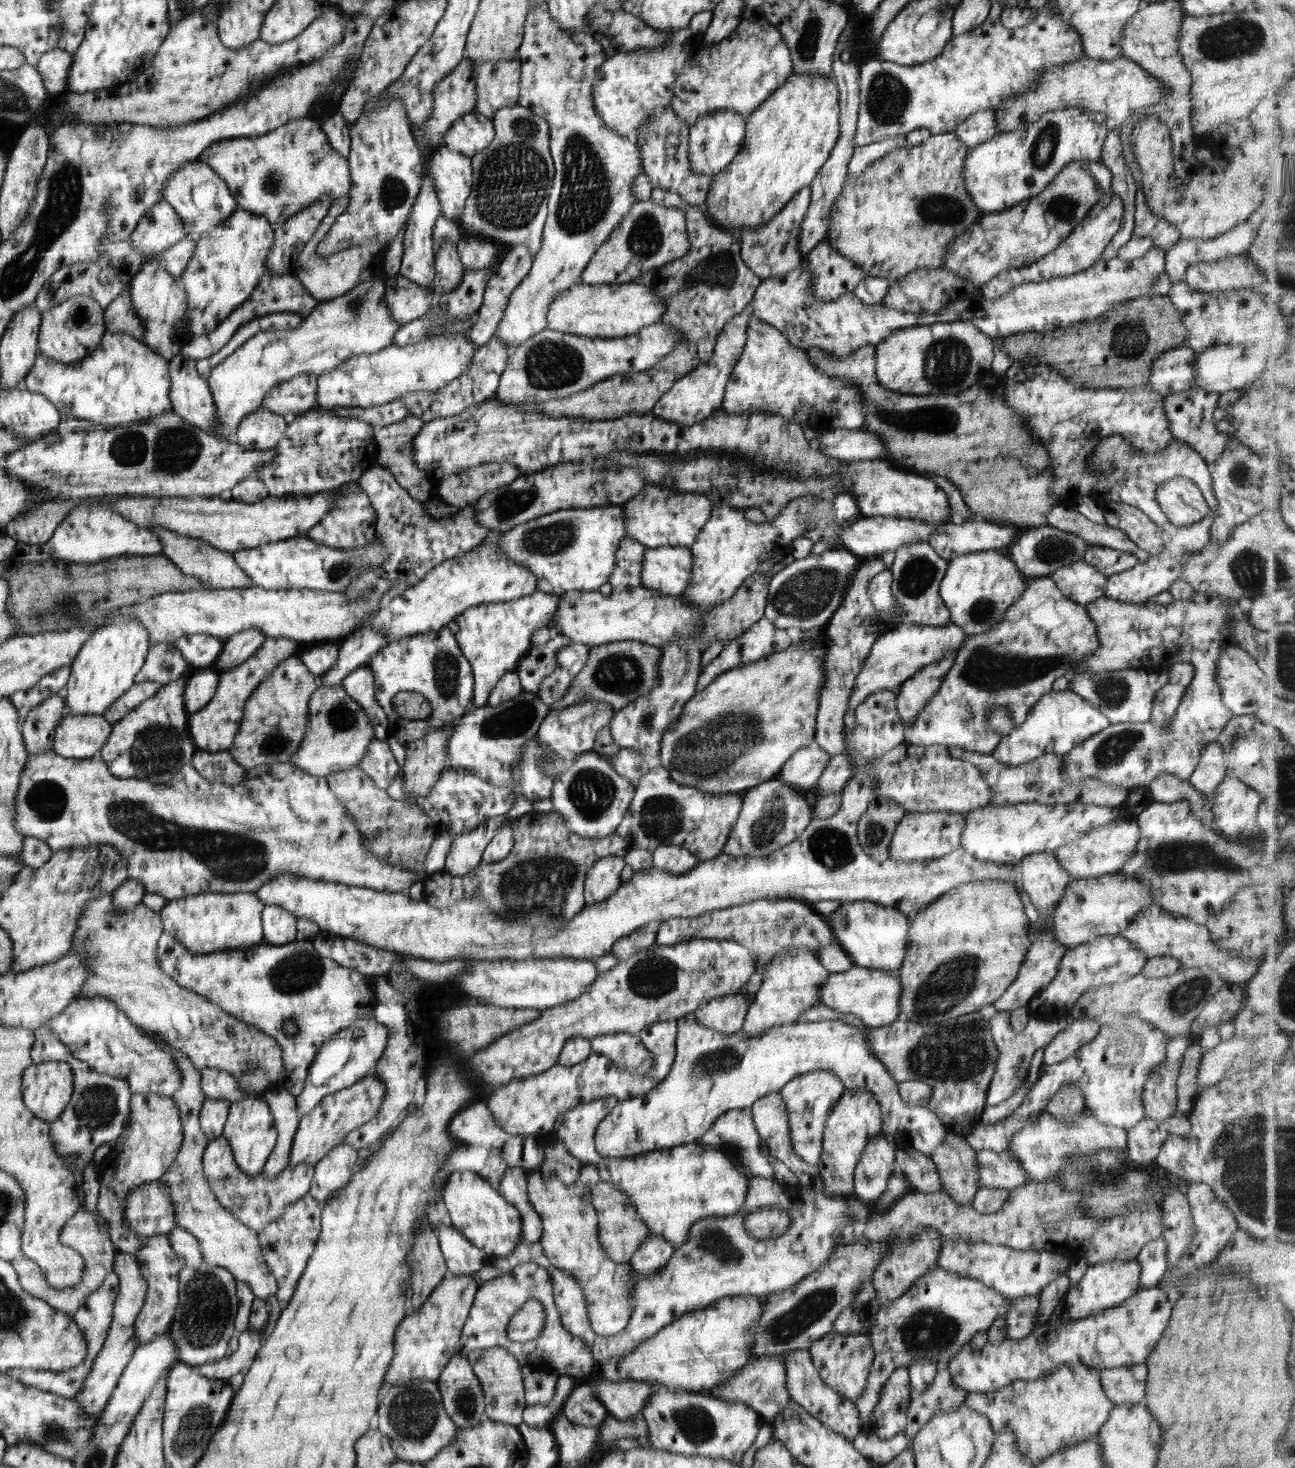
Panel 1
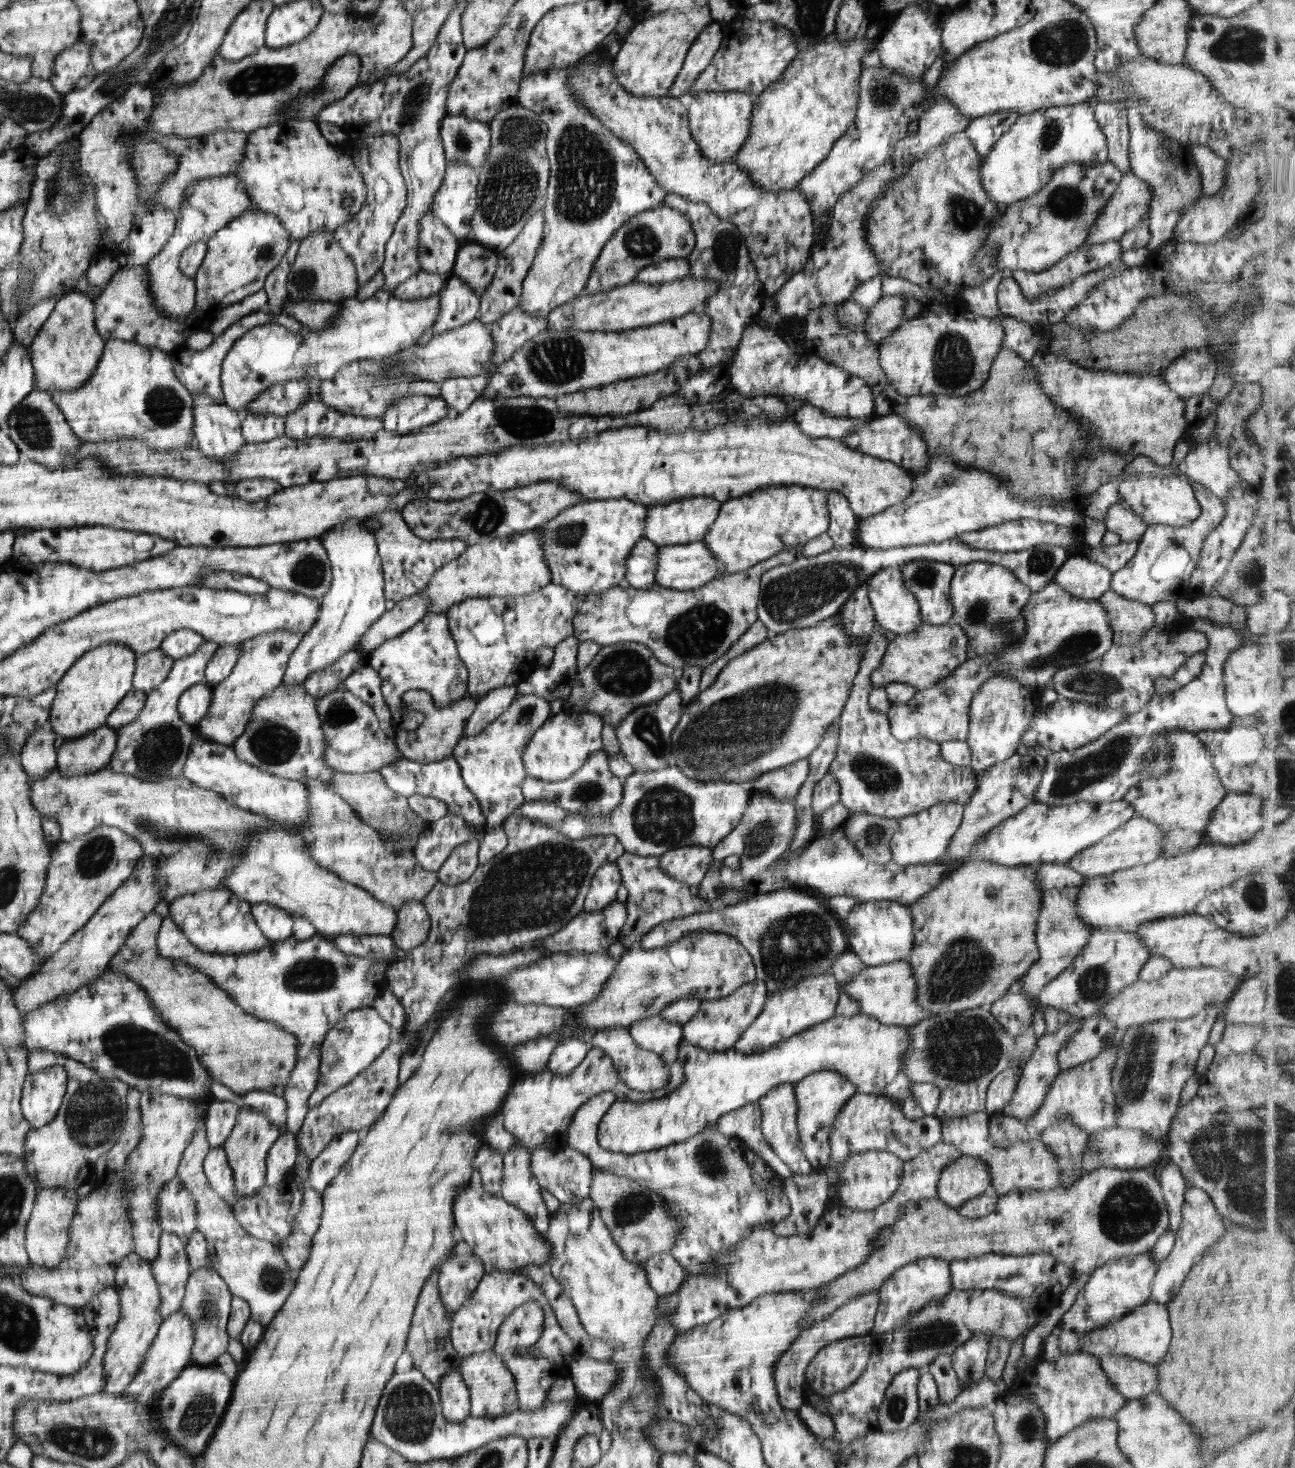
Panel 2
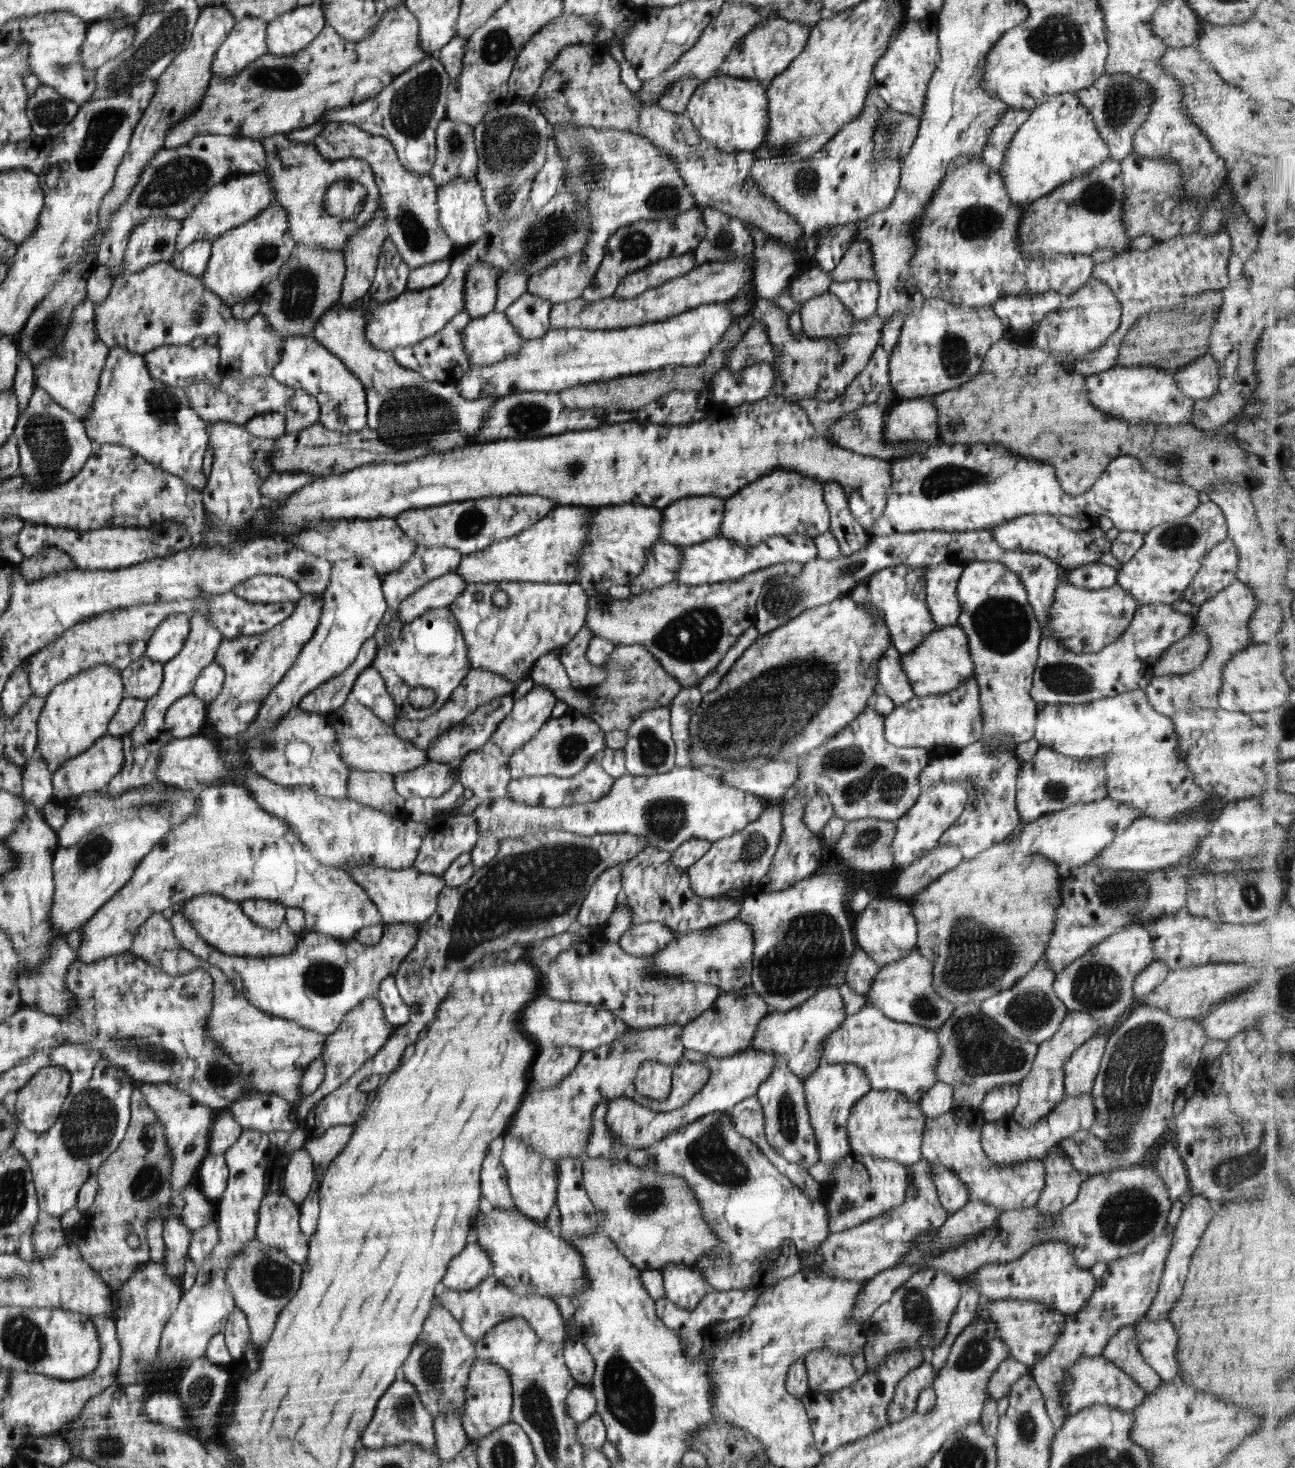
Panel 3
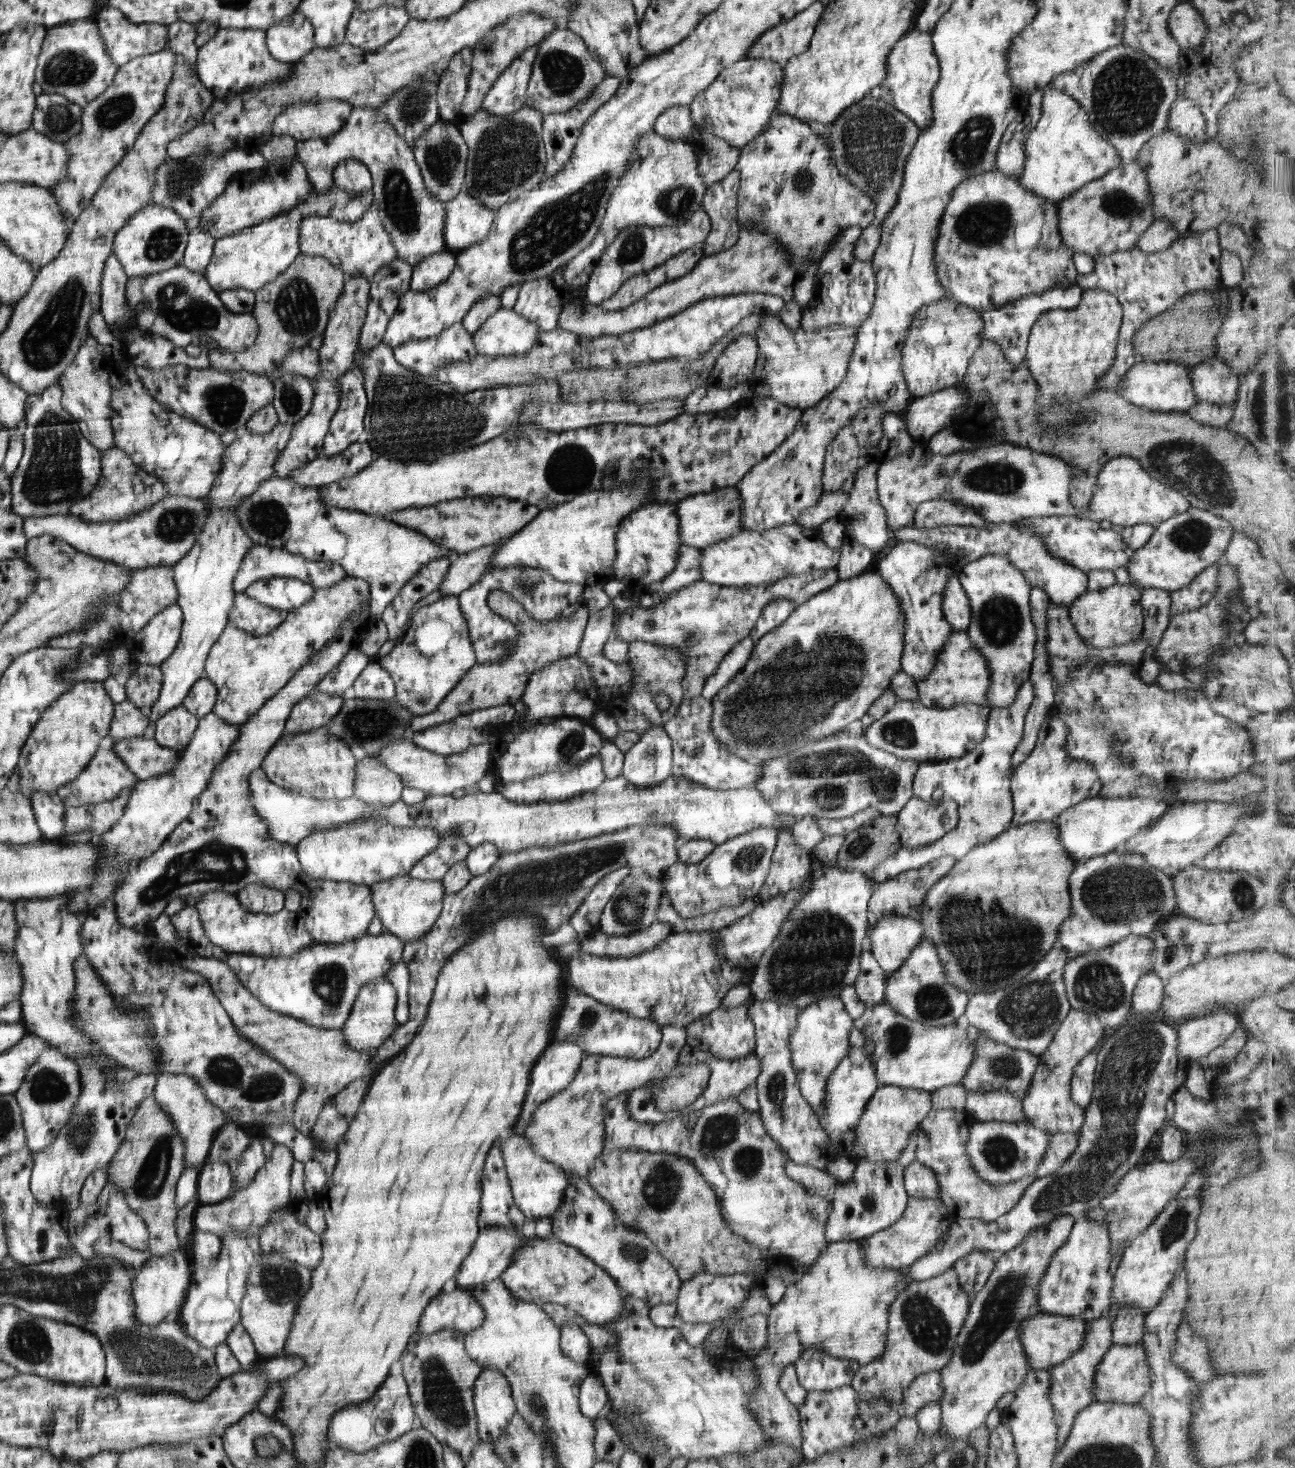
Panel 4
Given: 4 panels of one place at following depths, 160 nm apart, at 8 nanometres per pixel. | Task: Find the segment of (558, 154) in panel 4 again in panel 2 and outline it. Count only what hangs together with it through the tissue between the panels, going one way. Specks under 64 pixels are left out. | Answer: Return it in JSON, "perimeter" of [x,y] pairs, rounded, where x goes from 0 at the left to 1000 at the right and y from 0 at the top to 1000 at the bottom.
{"perimeter":[[[415,142],[405,151],[405,154],[402,155],[400,161],[396,163],[395,166],[391,168],[388,170],[383,170],[384,181],[382,183],[381,189],[376,197],[373,198],[371,202],[369,203],[369,215],[373,221],[378,221],[387,217],[388,213],[397,210],[401,205],[402,195],[407,185],[410,182],[410,178],[413,175],[413,172],[417,168],[419,160],[419,142]]]}

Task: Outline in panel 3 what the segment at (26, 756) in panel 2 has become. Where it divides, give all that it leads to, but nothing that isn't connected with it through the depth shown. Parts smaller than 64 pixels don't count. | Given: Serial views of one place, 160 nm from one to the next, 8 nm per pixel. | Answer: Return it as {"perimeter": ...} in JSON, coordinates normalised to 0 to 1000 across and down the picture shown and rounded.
{"perimeter":[[[28,514],[22,516],[16,521],[16,545],[32,552],[36,546],[40,545],[39,530],[36,519]]]}

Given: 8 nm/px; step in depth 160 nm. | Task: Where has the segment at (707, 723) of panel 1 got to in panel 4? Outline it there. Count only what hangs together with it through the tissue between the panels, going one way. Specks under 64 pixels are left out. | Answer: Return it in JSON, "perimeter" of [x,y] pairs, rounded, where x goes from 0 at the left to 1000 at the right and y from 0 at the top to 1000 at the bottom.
{"perimeter":[[[671,387],[659,393],[647,394],[640,401],[629,405],[618,412],[615,412],[602,426],[588,433],[582,438],[575,454],[548,477],[547,499],[549,499],[549,501],[552,503],[552,505],[555,505],[555,508],[558,508],[558,511],[561,511],[561,514],[566,514],[572,518],[587,520],[608,514],[608,512],[612,512],[619,508],[625,507],[626,505],[632,505],[636,503],[650,498],[654,493],[659,490],[664,490],[669,486],[671,481],[686,469],[688,461],[695,456],[697,431],[698,418],[695,413],[695,409],[691,406],[691,404],[689,404],[689,401],[681,395],[679,390]]]}

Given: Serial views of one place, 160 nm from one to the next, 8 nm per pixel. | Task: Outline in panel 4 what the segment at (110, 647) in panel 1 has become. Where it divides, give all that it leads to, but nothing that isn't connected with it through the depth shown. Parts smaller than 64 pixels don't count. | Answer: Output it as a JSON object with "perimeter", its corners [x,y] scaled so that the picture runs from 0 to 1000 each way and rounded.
{"perimeter":[[[79,464],[59,465],[44,475],[39,481],[36,481],[16,510],[16,516],[13,522],[15,522],[15,536],[16,536],[17,540],[21,542],[25,540],[43,540],[46,536],[55,533],[60,529],[66,524],[66,520],[75,513],[76,505],[84,500],[88,481]]]}

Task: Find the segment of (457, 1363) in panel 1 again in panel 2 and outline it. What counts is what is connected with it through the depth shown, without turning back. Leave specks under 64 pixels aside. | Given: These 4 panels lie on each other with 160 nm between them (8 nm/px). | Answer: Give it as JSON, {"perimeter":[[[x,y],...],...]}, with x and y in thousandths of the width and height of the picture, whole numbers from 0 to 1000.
{"perimeter":[[[349,933],[340,939],[338,952],[343,967],[356,969],[362,965],[362,950],[354,933]]]}

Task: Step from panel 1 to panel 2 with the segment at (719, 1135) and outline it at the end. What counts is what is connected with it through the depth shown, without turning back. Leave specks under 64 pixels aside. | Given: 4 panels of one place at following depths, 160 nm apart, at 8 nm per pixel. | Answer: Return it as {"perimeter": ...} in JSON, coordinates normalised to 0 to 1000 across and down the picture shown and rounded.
{"perimeter":[[[585,750],[558,759],[552,764],[553,769],[561,775],[570,776],[579,782],[598,799],[607,802],[612,798],[591,778],[588,771],[588,757]]]}

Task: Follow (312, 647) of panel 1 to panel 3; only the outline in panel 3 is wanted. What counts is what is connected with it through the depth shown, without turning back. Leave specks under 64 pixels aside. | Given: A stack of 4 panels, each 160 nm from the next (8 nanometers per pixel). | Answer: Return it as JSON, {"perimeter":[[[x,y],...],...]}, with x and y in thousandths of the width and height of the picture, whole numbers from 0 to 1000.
{"perimeter":[[[286,433],[276,443],[274,450],[263,459],[237,472],[230,479],[230,482],[248,488],[253,488],[262,483],[267,478],[266,475],[273,469],[274,462],[286,454],[290,444],[290,435]]]}

